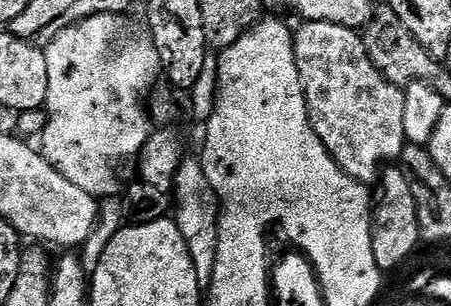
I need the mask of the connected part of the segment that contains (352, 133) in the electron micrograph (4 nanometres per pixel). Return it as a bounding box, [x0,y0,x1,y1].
[294,21,408,184]

